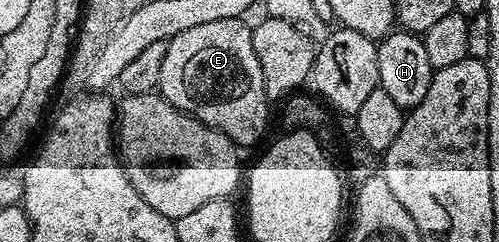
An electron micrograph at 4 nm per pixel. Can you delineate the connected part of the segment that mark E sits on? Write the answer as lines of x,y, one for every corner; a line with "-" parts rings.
244,18
213,20
210,24
197,24
186,32
178,32
178,36
168,42
158,87
160,97
166,99
175,110
222,132
240,148
254,145
263,136
264,129
268,126
270,106
262,76
262,64
258,64
258,54
254,52
252,26
246,23

